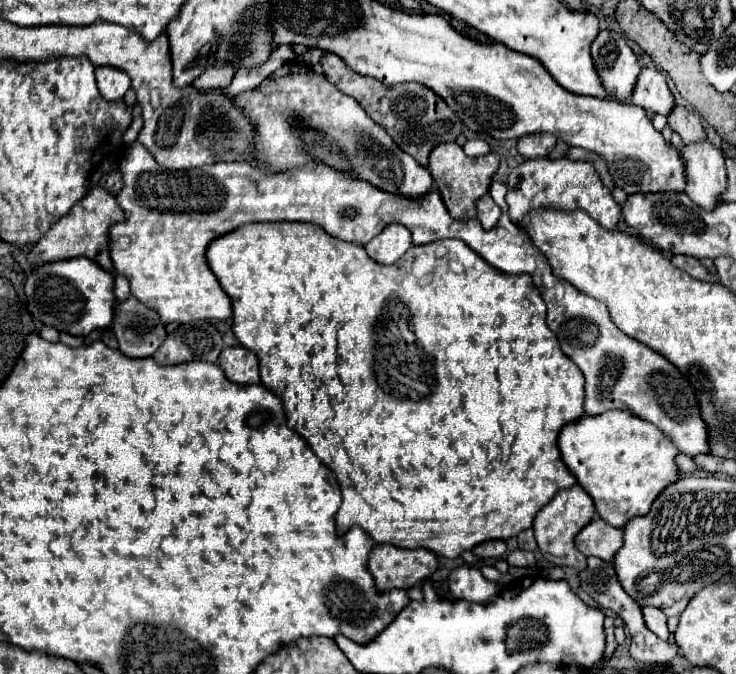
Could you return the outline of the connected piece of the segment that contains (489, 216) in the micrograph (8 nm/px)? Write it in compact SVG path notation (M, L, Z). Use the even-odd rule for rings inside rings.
M482 196L476 200L476 210L478 210L478 220L484 230L492 230L500 218L500 208L490 196Z

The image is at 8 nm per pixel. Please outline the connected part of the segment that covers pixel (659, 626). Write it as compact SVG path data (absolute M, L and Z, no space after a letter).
M644 606L642 616L644 616L644 624L648 626L648 630L652 630L660 640L668 640L670 632L666 626L666 614L662 610L654 606Z

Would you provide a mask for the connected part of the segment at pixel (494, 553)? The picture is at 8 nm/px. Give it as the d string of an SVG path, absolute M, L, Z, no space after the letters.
M488 540L488 542L482 542L478 544L474 550L472 550L480 560L486 560L486 558L498 558L506 552L506 542L504 540Z

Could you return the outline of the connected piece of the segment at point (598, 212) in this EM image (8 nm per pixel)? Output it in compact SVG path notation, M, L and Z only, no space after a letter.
M536 158L518 164L508 176L506 202L510 206L510 220L520 222L530 208L556 206L562 210L586 210L600 226L614 230L620 218L620 206L614 202L612 192L602 184L598 172L590 162L574 162L570 158Z

